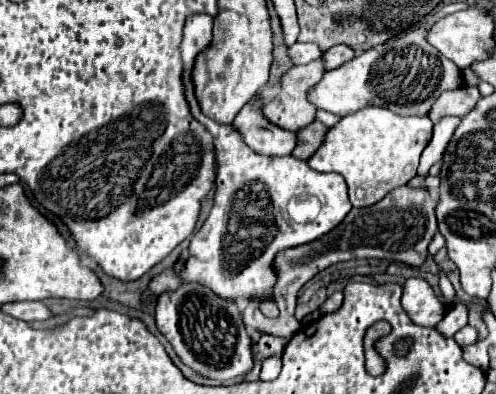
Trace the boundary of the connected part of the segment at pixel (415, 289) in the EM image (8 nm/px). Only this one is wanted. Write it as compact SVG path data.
M419 277L407 279L403 285L401 305L411 321L421 327L435 327L443 315L445 315L445 305L433 291L433 287Z

